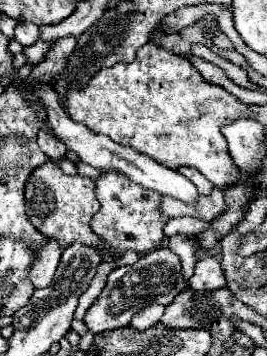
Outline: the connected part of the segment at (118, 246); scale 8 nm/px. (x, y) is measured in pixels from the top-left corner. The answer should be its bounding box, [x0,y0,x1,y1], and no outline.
[90,171,168,253]

